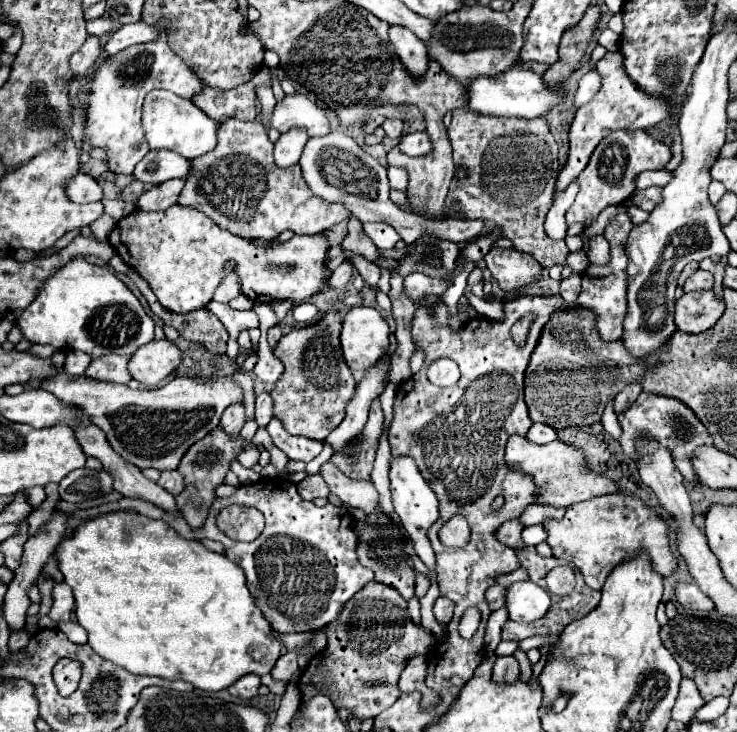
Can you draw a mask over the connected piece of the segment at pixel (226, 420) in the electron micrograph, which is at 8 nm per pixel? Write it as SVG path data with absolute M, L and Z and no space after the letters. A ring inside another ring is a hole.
M235 404L235 406L229 406L229 408L223 412L221 428L223 428L229 436L237 438L239 432L241 432L241 428L243 428L243 424L245 424L245 408L243 408L243 406Z

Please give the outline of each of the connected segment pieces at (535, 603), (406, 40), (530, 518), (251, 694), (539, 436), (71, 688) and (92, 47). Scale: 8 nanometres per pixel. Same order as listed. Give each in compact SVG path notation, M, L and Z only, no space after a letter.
M525 580L525 582L513 582L509 586L505 604L509 608L511 620L535 622L543 618L543 614L547 614L547 610L551 608L551 598L547 590L533 584L531 580Z
M391 26L389 40L395 46L399 62L403 64L403 68L407 68L407 74L413 80L423 78L429 64L425 44L419 42L419 38L415 38L415 34L411 34L411 30L405 30L403 26Z
M531 504L527 506L527 510L521 514L521 522L525 526L531 524L541 524L547 518L561 518L565 514L565 508L555 508L555 506L547 506L547 504Z
M249 674L249 676L243 676L239 678L233 686L229 686L229 694L235 696L235 698L241 698L241 700L251 700L257 696L257 690L259 690L259 676L255 674Z
M533 424L531 430L527 432L527 438L535 444L549 444L553 440L557 440L557 430L545 424Z
M59 660L53 668L53 678L61 696L69 696L77 690L81 678L81 666L77 660Z
M87 36L85 44L71 56L71 70L75 74L87 74L95 66L95 60L97 60L99 52L101 52L99 38L97 36Z

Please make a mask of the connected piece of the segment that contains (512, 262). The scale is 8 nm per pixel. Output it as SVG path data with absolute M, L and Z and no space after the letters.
M491 248L485 254L485 266L504 292L529 286L541 272L541 266L535 262L535 258L513 248Z

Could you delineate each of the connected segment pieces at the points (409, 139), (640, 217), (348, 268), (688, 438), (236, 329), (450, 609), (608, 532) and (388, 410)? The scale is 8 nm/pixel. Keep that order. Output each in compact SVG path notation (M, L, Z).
M413 132L399 138L397 148L407 156L423 156L431 150L431 142L425 132Z
M629 198L624 206L628 209L629 216L634 225L641 224L649 218L649 212L643 211L632 203L632 198Z
M345 258L345 262L333 272L329 286L331 288L343 288L351 276L353 276L353 262L351 262L351 258Z
M641 392L639 398L623 414L617 416L617 420L619 420L619 426L623 430L619 442L621 442L623 452L629 458L637 460L637 454L635 454L635 436L637 434L645 434L649 438L655 438L659 444L663 444L665 448L671 450L675 466L681 470L683 478L687 478L691 482L697 482L697 476L695 476L693 466L691 466L691 454L693 454L693 450L697 446L711 444L713 438L709 436L707 428L697 420L697 416L687 406L683 406L683 402L679 402L675 398L667 398L667 396L657 396L657 394Z
M211 300L207 304L207 308L225 324L225 328L229 330L229 348L226 350L226 355L229 358L237 356L237 338L241 331L249 330L251 328L259 328L260 322L257 314L253 310L237 311L231 310L227 304L215 302Z
M441 596L437 598L433 606L433 613L436 620L439 623L447 625L453 617L454 607L455 604L448 598Z
M617 492L569 506L567 514L561 520L547 520L545 530L549 534L547 544L553 548L553 556L571 562L583 574L589 588L601 590L607 576L619 564L623 564L623 560L629 560L643 550L653 562L653 570L657 570L663 578L671 576L677 570L677 558L669 544L671 530L667 526L667 520L671 520L671 514L649 508L635 496Z
M389 382L389 386L385 388L385 392L383 392L381 398L379 398L379 400L381 400L383 414L385 414L385 422L383 422L383 426L387 426L387 428L389 428L391 420L393 420L393 400L395 400L395 392L397 392L397 386Z

